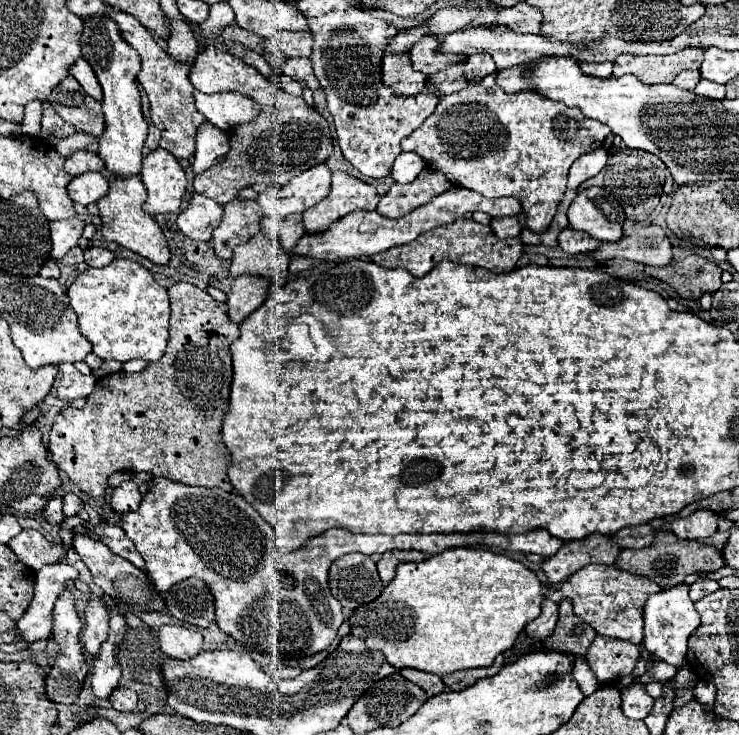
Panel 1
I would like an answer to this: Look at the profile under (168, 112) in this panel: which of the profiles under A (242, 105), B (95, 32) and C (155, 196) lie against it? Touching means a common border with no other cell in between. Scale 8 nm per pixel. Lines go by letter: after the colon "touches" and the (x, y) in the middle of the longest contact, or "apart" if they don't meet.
A: touches (197, 109)
B: touches (129, 44)
C: touches (169, 151)

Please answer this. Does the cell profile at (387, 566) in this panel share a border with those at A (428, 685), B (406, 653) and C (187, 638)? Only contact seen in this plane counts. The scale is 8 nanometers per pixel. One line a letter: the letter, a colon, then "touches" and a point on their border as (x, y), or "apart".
A: apart
B: touches (401, 563)
C: apart

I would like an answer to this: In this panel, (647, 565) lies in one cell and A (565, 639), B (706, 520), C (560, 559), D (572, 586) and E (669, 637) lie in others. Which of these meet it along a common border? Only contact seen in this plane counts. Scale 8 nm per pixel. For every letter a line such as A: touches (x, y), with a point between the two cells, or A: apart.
A: apart
B: touches (684, 539)
C: touches (617, 556)
D: touches (638, 575)
E: touches (673, 585)

